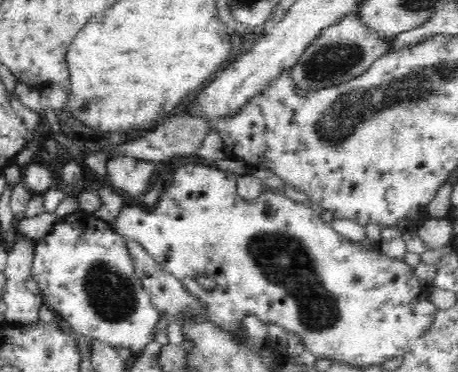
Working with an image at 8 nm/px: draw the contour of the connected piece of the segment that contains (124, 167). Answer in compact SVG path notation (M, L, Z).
M112 156L107 160L106 181L114 188L121 189L131 197L142 198L147 192L151 176L155 172L155 162L133 158L132 156Z

